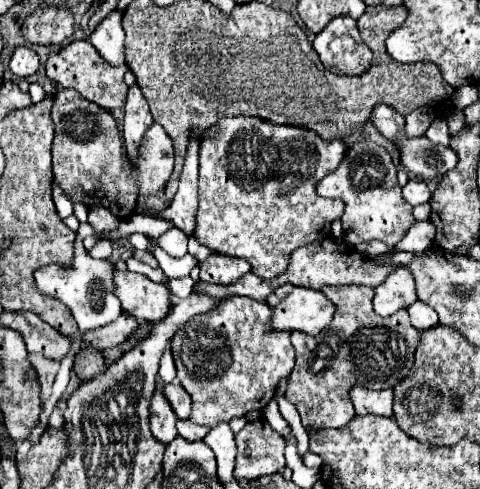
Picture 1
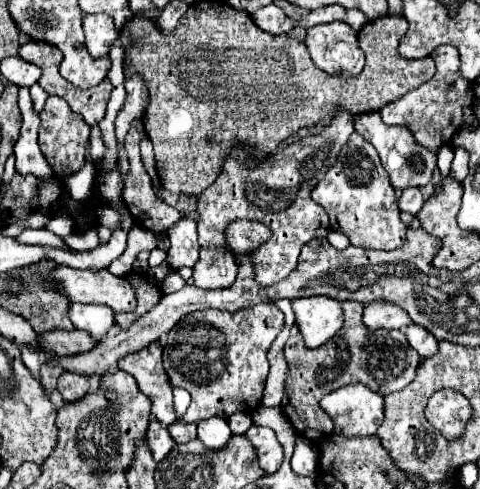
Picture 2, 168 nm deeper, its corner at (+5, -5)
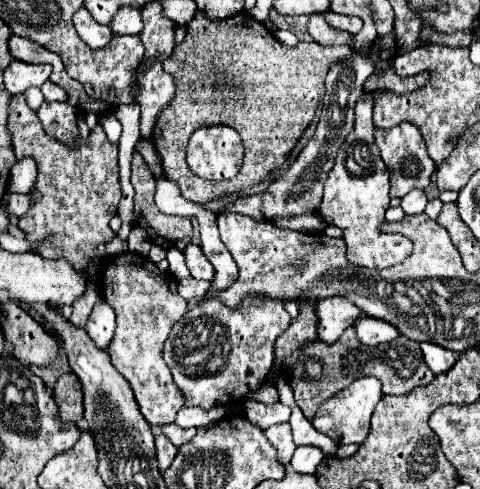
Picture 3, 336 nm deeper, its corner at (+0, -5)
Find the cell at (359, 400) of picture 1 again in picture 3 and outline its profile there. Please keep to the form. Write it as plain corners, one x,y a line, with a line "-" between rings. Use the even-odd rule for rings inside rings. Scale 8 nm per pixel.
362,377
356,379
352,385
348,385
348,389
342,389
340,393
336,393
334,397
330,397
328,401
324,401
320,405
320,409
316,411
316,417
312,421
312,425
328,435
332,441
336,441
338,445
348,445
348,443
364,443
366,435
370,433
370,417
372,411
376,407
376,403
382,399
382,385
380,381
376,381
376,377

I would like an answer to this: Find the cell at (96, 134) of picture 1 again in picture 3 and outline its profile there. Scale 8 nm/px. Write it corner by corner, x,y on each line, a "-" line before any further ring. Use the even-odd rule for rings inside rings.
44,101
40,109
36,111
44,131
58,141
64,141
72,147
76,147
80,129
78,129
78,115
68,103
48,103

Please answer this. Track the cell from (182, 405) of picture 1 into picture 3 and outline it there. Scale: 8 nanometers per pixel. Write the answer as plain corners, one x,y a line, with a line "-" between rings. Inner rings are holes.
136,253
108,259
102,277
104,288
101,293
116,311
116,333
110,343
112,363
130,383
140,411
150,425
174,423
176,413
184,405
184,397
162,359
162,347
172,325
186,313
186,299
178,295
176,277
160,271
148,257

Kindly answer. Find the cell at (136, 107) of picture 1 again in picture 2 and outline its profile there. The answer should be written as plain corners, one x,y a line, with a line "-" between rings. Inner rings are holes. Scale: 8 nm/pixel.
135,119
131,123
131,129
125,137
125,151
129,155
129,163
131,163
131,169
129,169
129,175
127,175
127,181
125,181
125,191
123,191
123,199
127,203
127,209
129,213
133,215
133,221
135,225
139,227
145,227
149,231
153,231
155,235
167,235
167,229
171,229
171,225
175,225
179,219
181,219
181,213
173,207
169,207
167,203
159,201
155,195
153,195
153,187
151,187
151,179
141,163
141,157
139,157
139,141
145,137
145,131
143,131
143,125
141,125
141,119

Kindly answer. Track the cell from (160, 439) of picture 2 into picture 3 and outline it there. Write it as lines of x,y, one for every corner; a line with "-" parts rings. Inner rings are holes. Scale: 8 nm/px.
162,433
156,435
156,457
158,457
158,467
160,471
164,473
164,469
168,469
168,465
174,461
176,453
178,453
178,447
174,447
168,437
164,437

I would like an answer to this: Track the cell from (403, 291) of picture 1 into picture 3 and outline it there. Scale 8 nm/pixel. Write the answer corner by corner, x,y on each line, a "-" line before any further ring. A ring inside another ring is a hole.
364,315
362,319
356,321
356,335
360,337
364,345
380,345
380,343
396,339
400,333
388,321
380,321
380,319

